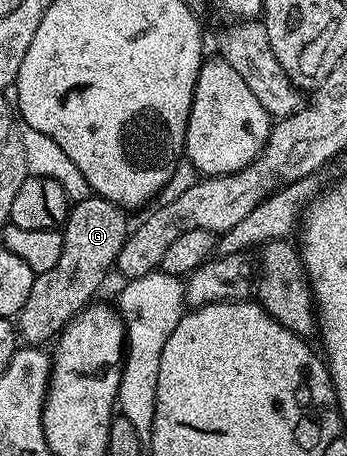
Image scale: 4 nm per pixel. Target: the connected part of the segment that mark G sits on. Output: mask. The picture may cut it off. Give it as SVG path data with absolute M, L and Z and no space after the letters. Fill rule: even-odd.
M95 195L75 202L62 226L62 255L50 271L36 274L30 296L18 314L18 337L32 347L51 342L64 326L93 300L104 276L113 272L116 257L122 251L130 232L129 214L110 199Z

